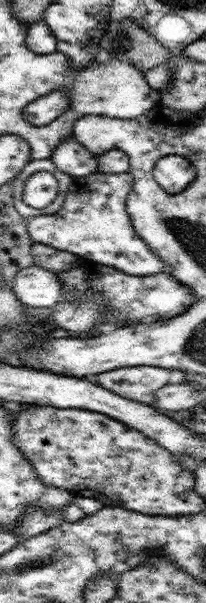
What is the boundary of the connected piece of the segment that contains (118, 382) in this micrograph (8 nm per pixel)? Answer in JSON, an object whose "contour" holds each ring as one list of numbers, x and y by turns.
{"contour":[[135,365,102,371,92,379,114,395,152,406,157,390,169,382,170,374,170,369]]}

